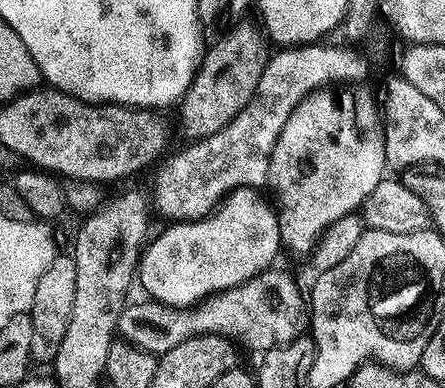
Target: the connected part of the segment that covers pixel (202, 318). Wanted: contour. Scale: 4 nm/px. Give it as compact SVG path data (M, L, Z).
M264 270L256 277L250 278L248 282L207 296L192 308L170 306L151 299L144 299L142 303L129 302L118 319L119 334L127 342L157 355L167 352L168 349L174 349L176 345L182 344L194 335L222 335L239 346L242 344L254 350L255 353L287 344L305 332L308 323L308 303L303 290L301 293L293 277L278 270Z

